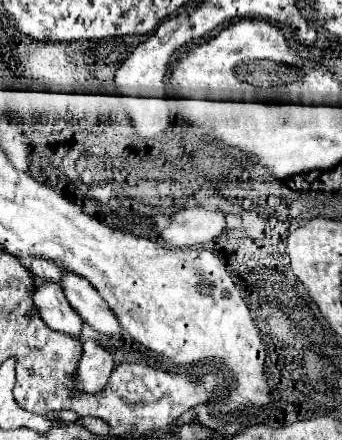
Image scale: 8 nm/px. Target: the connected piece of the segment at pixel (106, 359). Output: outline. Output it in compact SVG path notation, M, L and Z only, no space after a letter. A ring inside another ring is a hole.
M96 340L84 342L84 354L76 372L76 388L86 392L100 392L106 386L112 370L114 370L112 354L102 348Z

